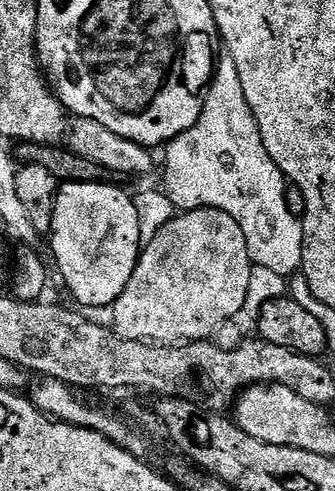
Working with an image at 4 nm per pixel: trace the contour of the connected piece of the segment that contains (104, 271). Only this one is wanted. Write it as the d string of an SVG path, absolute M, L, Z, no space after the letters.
M65 182L56 191L56 203L52 206L52 229L50 239L52 238L52 254L56 257L56 266L60 269L60 274L64 277L64 282L68 285L68 290L84 306L108 306L111 307L122 296L130 276L134 276L134 268L140 259L142 241L139 234L138 213L133 202L131 193L119 190L116 184L106 182Z

